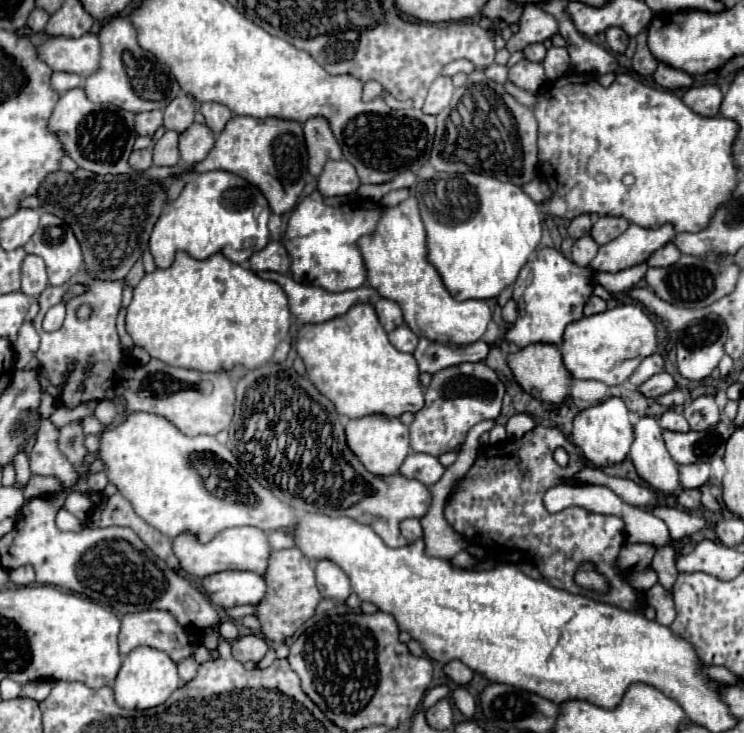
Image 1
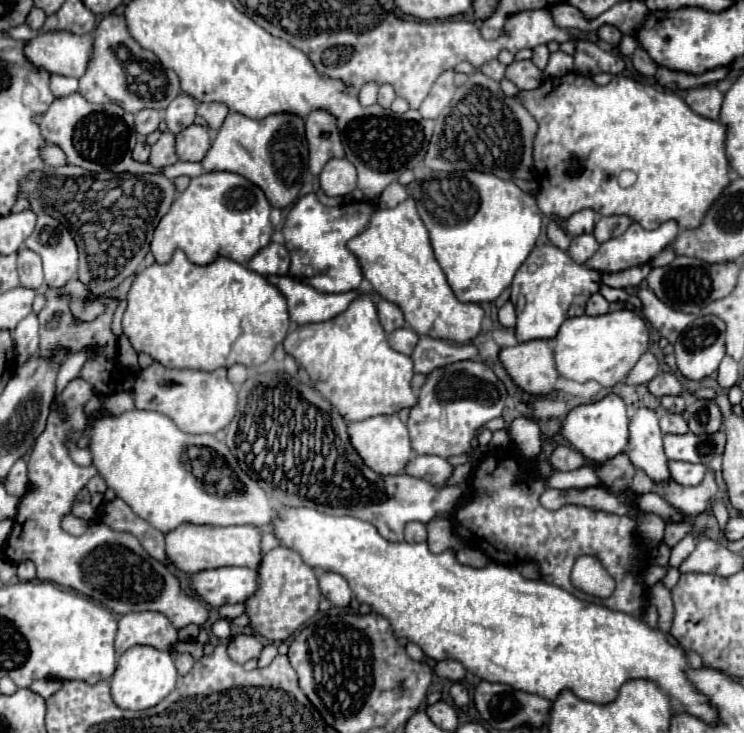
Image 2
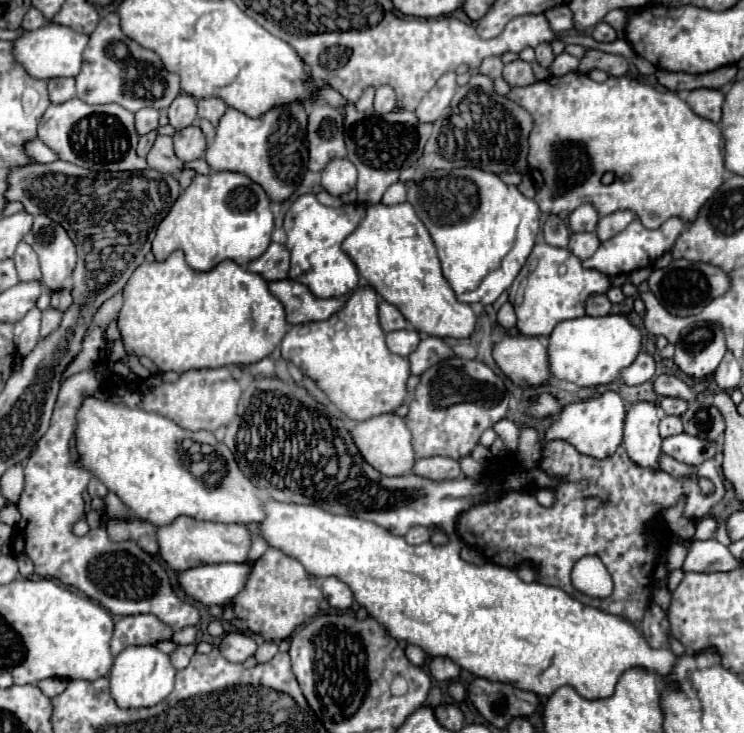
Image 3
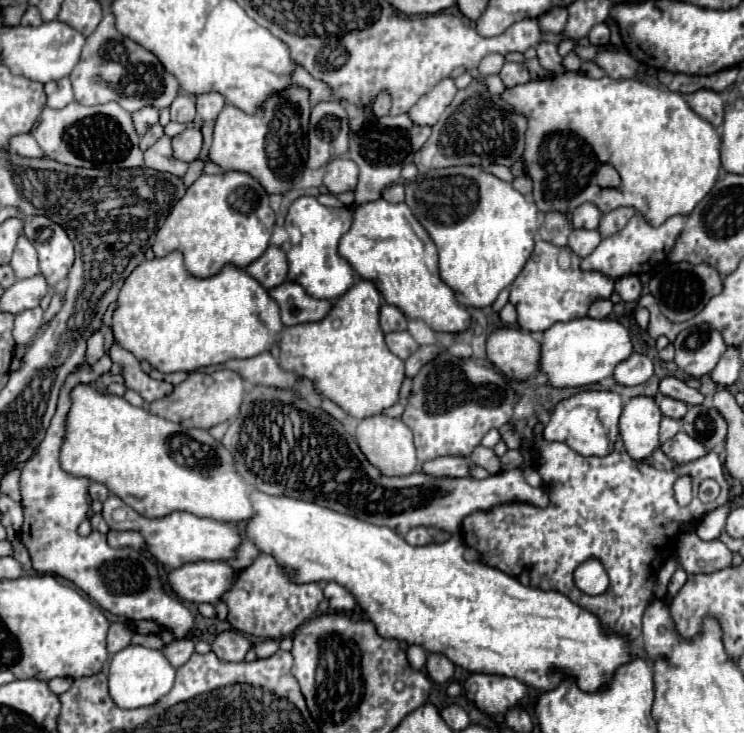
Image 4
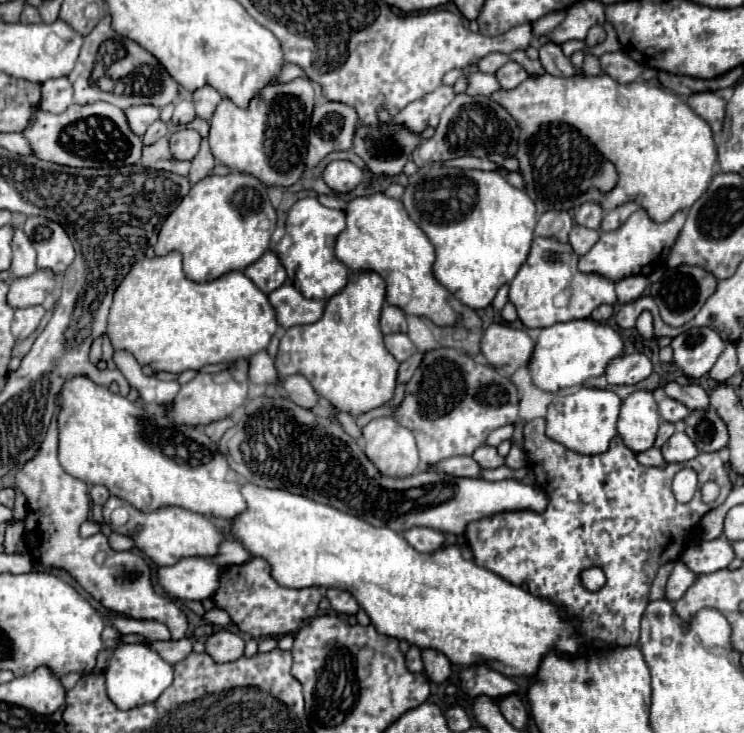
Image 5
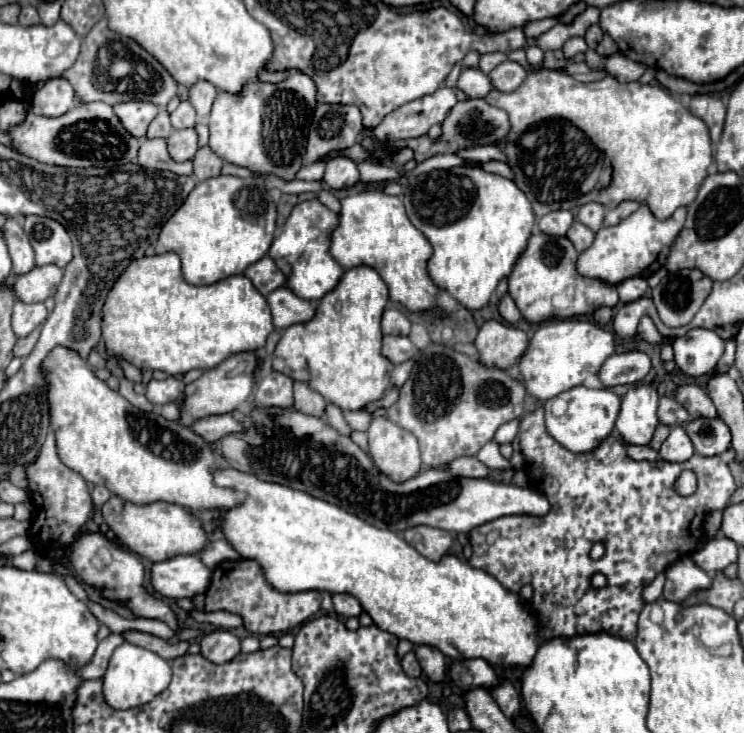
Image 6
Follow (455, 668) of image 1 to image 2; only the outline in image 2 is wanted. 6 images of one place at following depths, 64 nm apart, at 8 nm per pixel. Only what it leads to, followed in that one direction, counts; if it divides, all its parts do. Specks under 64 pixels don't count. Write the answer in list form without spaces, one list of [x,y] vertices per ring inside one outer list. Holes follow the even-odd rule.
[[[440,660],[440,662],[436,662],[434,672],[440,678],[448,678],[452,682],[460,682],[464,678],[464,674],[466,674],[464,666],[460,662],[456,662],[456,660]]]

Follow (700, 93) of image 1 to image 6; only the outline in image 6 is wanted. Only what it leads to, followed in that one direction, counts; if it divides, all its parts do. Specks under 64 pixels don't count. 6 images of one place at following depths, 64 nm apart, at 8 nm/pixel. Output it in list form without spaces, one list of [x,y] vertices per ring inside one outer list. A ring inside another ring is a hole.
[[[698,94],[690,100],[690,112],[698,118],[702,118],[710,130],[712,146],[720,142],[722,128],[724,128],[724,116],[726,116],[726,106],[718,96],[708,96],[708,94]]]

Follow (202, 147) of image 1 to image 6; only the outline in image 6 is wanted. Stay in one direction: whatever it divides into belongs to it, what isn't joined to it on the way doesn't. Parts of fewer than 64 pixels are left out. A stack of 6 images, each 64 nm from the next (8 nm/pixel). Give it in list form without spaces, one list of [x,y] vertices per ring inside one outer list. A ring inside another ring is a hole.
[[[194,128],[174,130],[168,138],[168,154],[176,162],[192,160],[198,152],[198,134]]]

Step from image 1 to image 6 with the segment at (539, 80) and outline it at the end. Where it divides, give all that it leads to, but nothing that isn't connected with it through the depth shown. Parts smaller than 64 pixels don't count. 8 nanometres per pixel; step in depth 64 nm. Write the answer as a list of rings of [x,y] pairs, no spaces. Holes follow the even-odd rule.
[[[502,62],[502,66],[496,66],[490,74],[488,74],[492,88],[500,90],[500,92],[514,92],[526,78],[526,70],[518,64],[518,62]]]

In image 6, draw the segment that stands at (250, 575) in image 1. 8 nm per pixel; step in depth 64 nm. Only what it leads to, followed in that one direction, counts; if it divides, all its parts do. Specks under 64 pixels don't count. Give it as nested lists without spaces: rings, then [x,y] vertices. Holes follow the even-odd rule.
[[[180,554],[162,562],[154,562],[150,582],[156,592],[166,598],[192,598],[206,592],[212,570],[208,570],[198,556]]]

